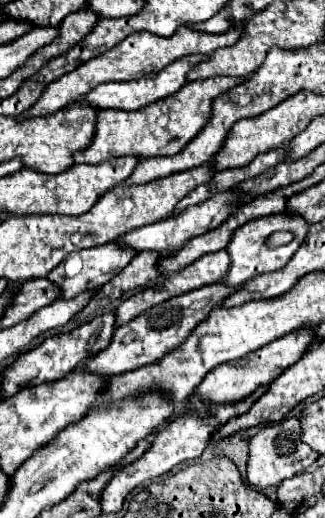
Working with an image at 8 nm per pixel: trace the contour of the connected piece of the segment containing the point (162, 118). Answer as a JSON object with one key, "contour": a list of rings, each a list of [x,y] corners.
{"contour":[[[211,77],[203,81],[185,83],[177,93],[155,101],[137,111],[119,111],[119,109],[103,109],[97,113],[97,125],[93,141],[87,149],[81,149],[73,155],[75,163],[103,163],[117,157],[159,157],[159,155],[175,155],[179,153],[209,121],[211,117],[211,101],[225,93],[227,89],[243,83],[245,79],[235,77]]]}

